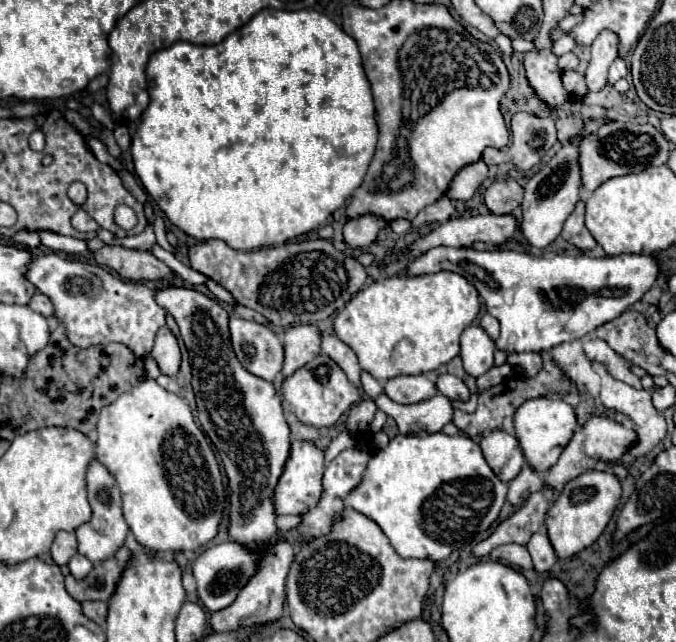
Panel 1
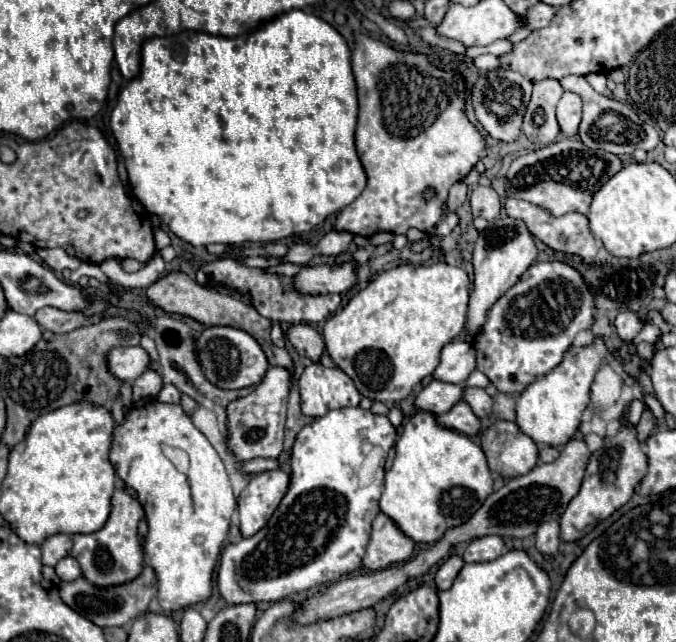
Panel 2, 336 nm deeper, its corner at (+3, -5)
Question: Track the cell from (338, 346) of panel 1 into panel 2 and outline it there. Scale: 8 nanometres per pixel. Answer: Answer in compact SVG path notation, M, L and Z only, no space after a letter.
M306 323L292 325L288 331L288 339L294 345L294 349L298 351L298 355L308 357L310 361L320 361L322 355L326 353L326 343L324 343L322 335Z

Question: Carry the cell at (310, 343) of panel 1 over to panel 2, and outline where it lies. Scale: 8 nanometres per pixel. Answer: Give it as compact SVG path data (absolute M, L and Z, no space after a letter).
M270 367L264 381L246 397L228 405L230 435L226 445L234 451L238 461L250 461L254 457L278 457L282 453L286 403L292 385L292 373L286 367Z

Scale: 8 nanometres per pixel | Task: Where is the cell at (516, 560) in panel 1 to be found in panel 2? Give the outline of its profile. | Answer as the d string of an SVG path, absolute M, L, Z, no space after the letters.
M486 535L480 539L474 539L468 549L464 551L464 561L474 563L474 561L494 561L504 553L506 545L504 539L498 535Z

